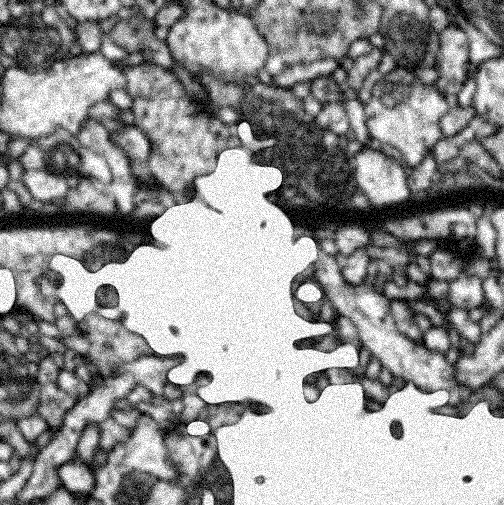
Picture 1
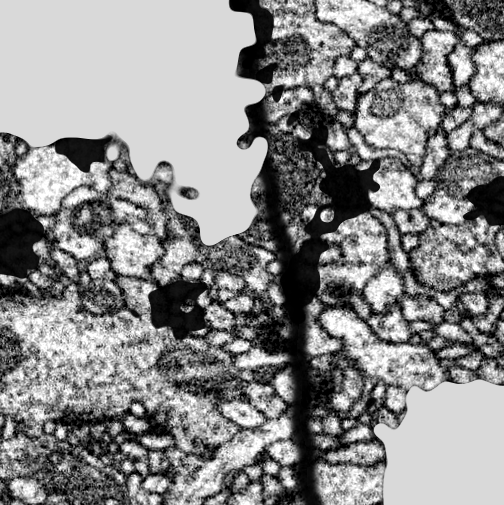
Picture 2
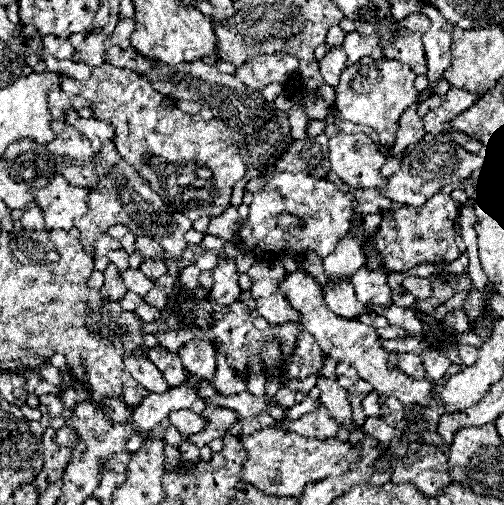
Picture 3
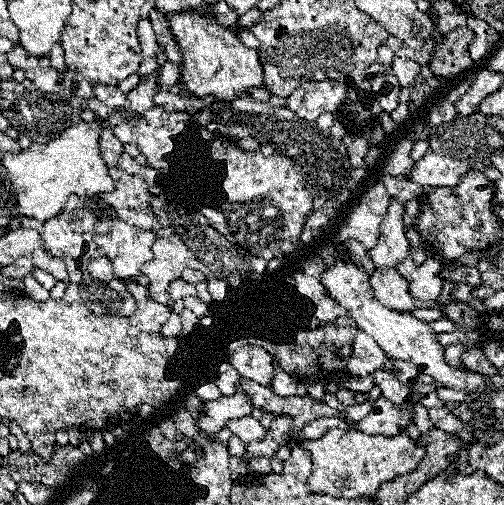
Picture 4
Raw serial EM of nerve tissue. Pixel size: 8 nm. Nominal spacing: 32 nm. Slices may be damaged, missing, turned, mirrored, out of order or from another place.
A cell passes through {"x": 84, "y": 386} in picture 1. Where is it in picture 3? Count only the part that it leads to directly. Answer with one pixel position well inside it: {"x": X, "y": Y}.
{"x": 65, "y": 437}

